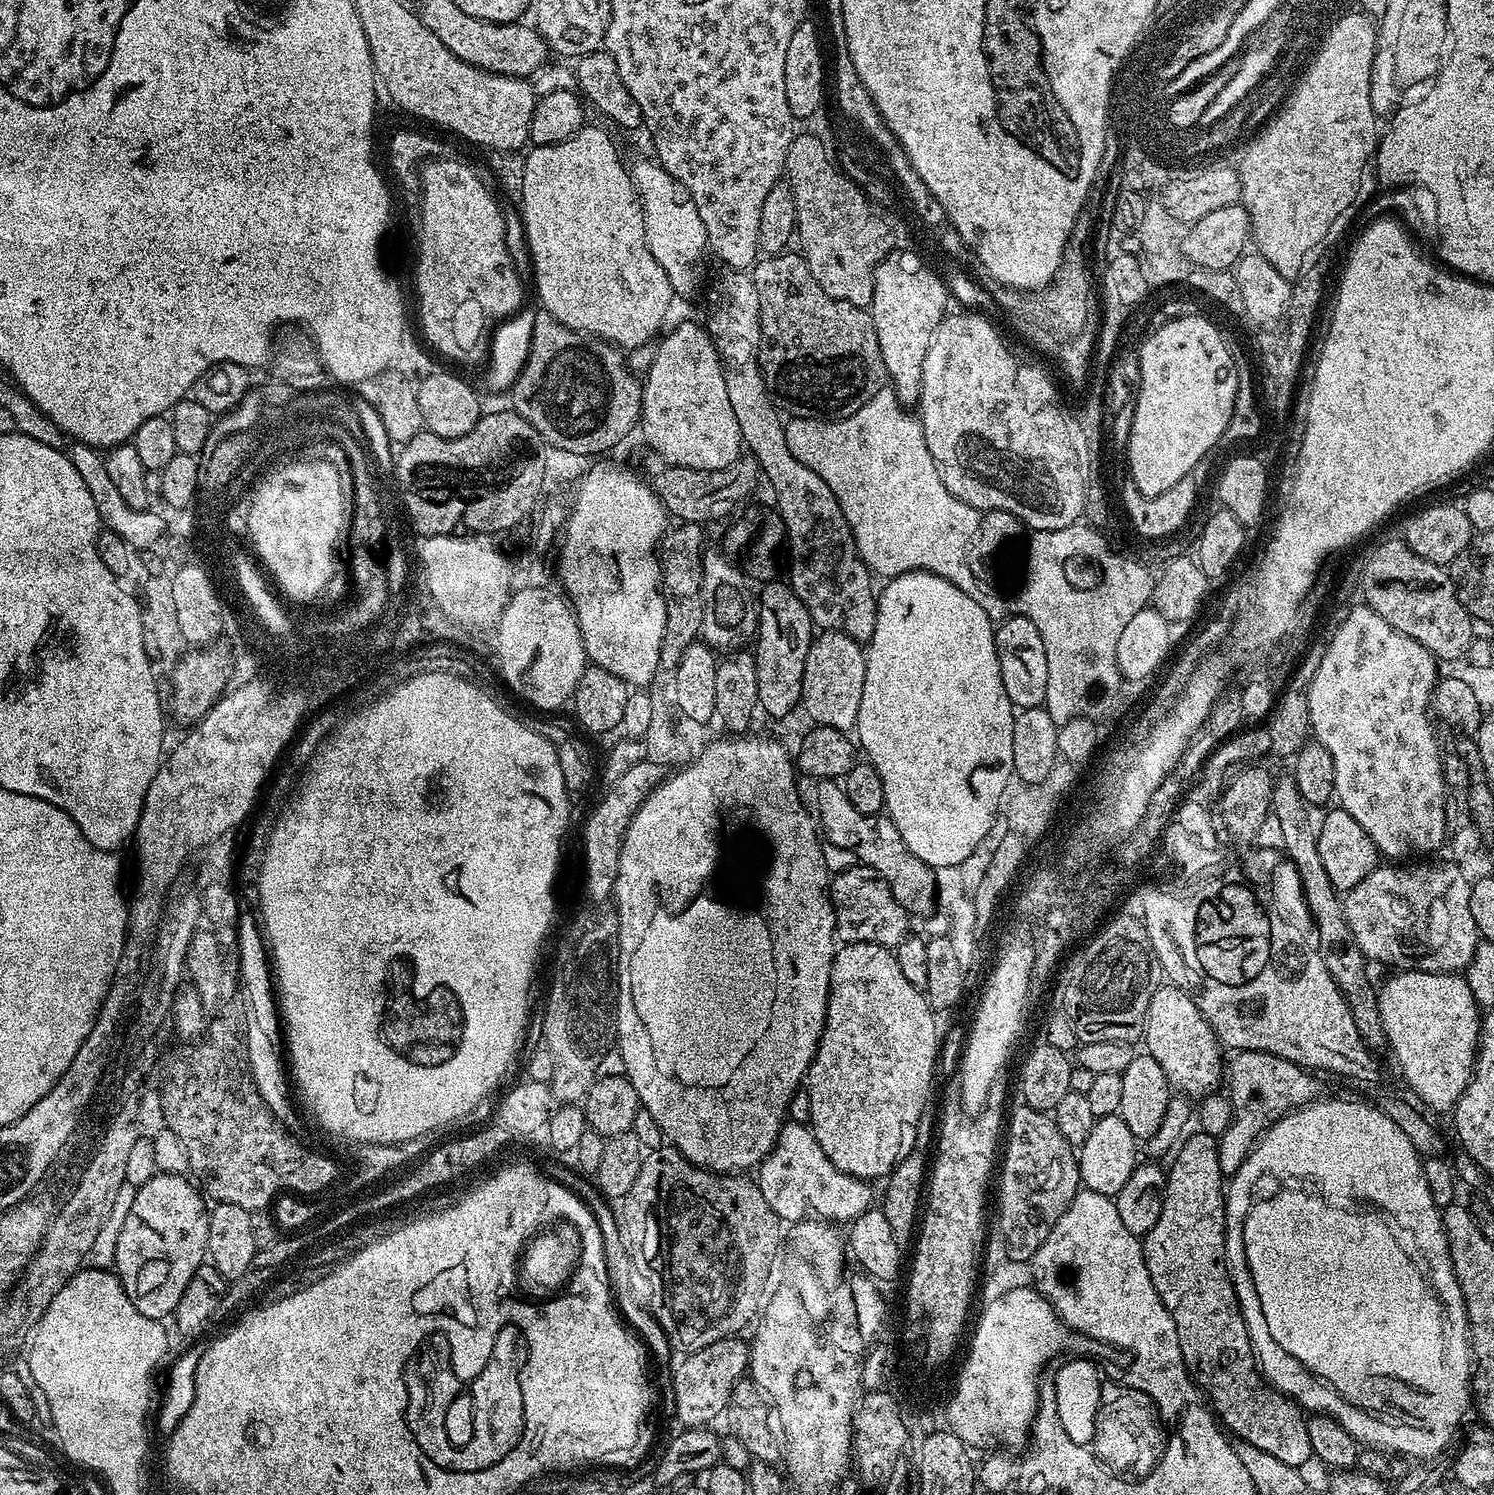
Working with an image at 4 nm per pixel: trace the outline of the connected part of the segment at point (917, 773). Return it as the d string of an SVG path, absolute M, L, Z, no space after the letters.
M907 572L907 573L906 573L906 574L902 574L902 575L901 575L901 576L893 576L893 577L891 577L891 579L889 579L889 580L888 580L888 581L887 581L887 583L885 583L885 584L888 584L888 585L886 585L886 586L885 586L885 588L884 588L884 589L883 589L883 588L882 588L882 587L881 587L881 588L880 588L880 589L879 589L879 592L878 592L878 595L877 595L877 598L876 598L876 621L875 621L875 622L874 622L874 634L873 634L873 635L872 635L872 636L871 636L871 638L869 638L869 640L868 640L868 641L866 641L866 655L865 655L865 658L864 658L864 661L865 661L865 662L866 662L866 682L862 682L862 702L861 702L861 704L859 704L859 706L858 706L858 718L857 718L857 719L856 719L856 726L855 726L855 729L854 729L854 736L855 736L855 739L856 739L856 740L857 740L857 741L858 741L858 744L859 744L859 747L860 747L860 748L861 748L861 749L862 749L862 752L863 752L863 748L862 748L862 747L864 747L864 752L865 752L865 754L866 754L866 755L868 755L868 756L865 756L865 757L866 757L866 760L867 760L867 763L870 763L870 764L872 764L872 765L873 765L873 766L874 766L874 770L878 770L878 778L882 778L882 790L883 790L883 791L884 791L884 806L885 806L885 809L886 809L886 815L887 815L887 817L888 817L888 819L890 819L890 820L892 820L892 821L893 821L893 822L894 822L894 826L898 826L898 834L902 834L902 842L906 842L906 846L907 846L907 847L908 847L908 849L909 849L909 850L911 850L911 851L912 851L912 852L913 852L913 853L914 853L914 854L915 854L915 855L916 855L916 856L917 856L917 857L918 857L918 858L922 858L922 862L926 862L926 863L927 863L927 864L928 864L928 865L929 865L929 866L931 866L931 867L932 867L932 869L933 869L933 870L941 870L941 869L940 869L940 868L952 868L952 870L956 870L956 869L959 869L959 866L960 866L960 864L961 864L961 863L962 863L962 862L966 862L966 858L967 858L967 857L968 857L968 855L970 855L970 854L971 854L971 853L972 853L972 852L973 852L973 851L974 851L974 846L978 846L978 842L982 842L982 838L986 838L986 833L987 833L987 832L989 832L989 830L990 830L990 826L994 826L994 822L995 822L995 821L996 821L996 819L997 819L997 816L996 816L996 811L997 811L997 810L999 810L999 799L1000 799L1000 797L1001 797L1001 796L1002 796L1002 790L1004 790L1004 789L1005 789L1005 785L1006 785L1006 782L1007 782L1007 780L1008 780L1008 779L1010 779L1010 777L1012 777L1012 775L1013 775L1013 770L1012 770L1012 767L1013 767L1013 766L1014 766L1014 718L1015 718L1015 717L1016 717L1016 712L1015 712L1015 711L1014 711L1014 709L1013 709L1013 707L1012 707L1012 703L1011 703L1011 702L1010 702L1010 698L1006 698L1006 686L1002 686L1002 670L1001 670L1001 669L1000 669L1000 667L999 667L999 666L998 666L998 650L997 650L997 649L996 649L996 647L995 647L995 646L994 646L994 638L995 638L995 637L996 637L996 629L995 629L995 627L994 627L994 621L993 621L993 619L992 619L992 617L990 617L990 616L988 616L988 615L987 615L987 614L986 614L986 610L982 610L982 606L981 606L981 605L980 605L980 604L979 604L979 602L978 602L978 601L977 601L977 600L975 600L975 599L974 599L974 598L970 598L970 594L966 594L966 593L965 593L965 592L963 592L963 591L962 591L962 590L958 590L958 586L954 586L954 582L950 582L950 581L949 581L949 580L947 580L947 579L946 579L946 578L942 578L942 577L941 577L941 576L935 576L935 574L933 574L933 572Z

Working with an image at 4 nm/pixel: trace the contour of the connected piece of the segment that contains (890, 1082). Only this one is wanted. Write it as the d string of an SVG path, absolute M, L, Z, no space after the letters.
M844 944L837 951L832 963L832 977L830 978L830 994L828 995L828 1020L824 1024L824 1038L820 1041L820 1048L816 1051L816 1059L808 1069L806 1077L806 1092L808 1088L808 1116L812 1133L818 1138L818 1146L822 1146L826 1158L848 1174L865 1182L876 1182L876 1179L891 1176L899 1164L914 1150L916 1136L920 1132L920 1122L925 1119L928 1099L932 1096L932 1079L936 1076L936 1037L938 1031L933 1016L932 1007L928 1004L928 997L921 989L910 986L909 980L902 975L896 961L896 953L891 948L876 944Z

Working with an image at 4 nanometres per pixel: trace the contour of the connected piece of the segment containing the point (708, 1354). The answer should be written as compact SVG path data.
M729 1338L727 1340L719 1340L714 1342L714 1346L706 1346L697 1352L689 1352L683 1357L684 1360L672 1372L672 1400L676 1403L676 1416L681 1420L685 1429L699 1428L711 1425L711 1420L716 1420L720 1415L725 1415L726 1409L730 1404L730 1382L724 1376L720 1376L720 1372L742 1372L744 1374L749 1371L750 1348L747 1343L744 1344L740 1338Z

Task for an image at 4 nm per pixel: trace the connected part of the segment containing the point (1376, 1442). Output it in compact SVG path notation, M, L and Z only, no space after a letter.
M1317 1098L1311 1104L1304 1105L1303 1108L1294 1108L1284 1115L1281 1120L1274 1122L1268 1127L1267 1132L1261 1135L1260 1139L1252 1146L1248 1153L1246 1162L1236 1173L1231 1176L1226 1184L1226 1195L1224 1198L1224 1209L1226 1210L1226 1250L1224 1251L1224 1260L1228 1264L1228 1273L1232 1279L1232 1285L1236 1291L1236 1297L1240 1303L1240 1309L1244 1315L1244 1321L1250 1334L1252 1346L1276 1346L1276 1344L1253 1344L1256 1340L1280 1340L1282 1336L1282 1352L1280 1350L1257 1350L1256 1362L1260 1369L1260 1375L1264 1377L1267 1383L1271 1384L1276 1391L1281 1392L1283 1396L1288 1396L1294 1403L1312 1414L1329 1416L1334 1418L1341 1426L1352 1435L1361 1445L1369 1444L1372 1448L1381 1448L1384 1452L1397 1452L1400 1456L1413 1456L1416 1462L1428 1462L1432 1460L1432 1454L1436 1448L1440 1448L1448 1435L1457 1435L1458 1426L1464 1420L1464 1415L1470 1412L1473 1407L1469 1399L1469 1339L1470 1329L1468 1326L1468 1311L1466 1302L1462 1294L1462 1286L1458 1286L1458 1278L1452 1269L1452 1259L1448 1249L1448 1239L1444 1233L1444 1222L1442 1219L1442 1209L1434 1202L1430 1195L1430 1186L1426 1186L1426 1174L1424 1173L1424 1160L1420 1153L1414 1150L1414 1142L1406 1138L1406 1133L1401 1130L1382 1110L1377 1108L1375 1103L1368 1102L1363 1104L1360 1100L1324 1100Z

